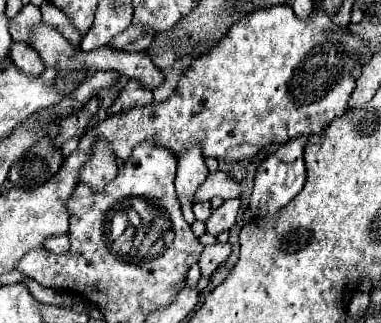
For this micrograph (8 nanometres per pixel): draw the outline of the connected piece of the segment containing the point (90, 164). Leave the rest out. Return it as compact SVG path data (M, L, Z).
M105 141L95 143L91 159L81 169L81 183L89 185L93 191L103 191L103 187L113 181L117 175L115 155L111 153L111 145Z

